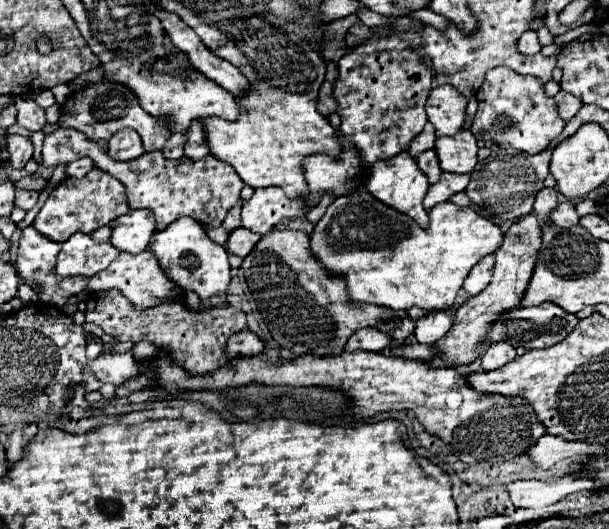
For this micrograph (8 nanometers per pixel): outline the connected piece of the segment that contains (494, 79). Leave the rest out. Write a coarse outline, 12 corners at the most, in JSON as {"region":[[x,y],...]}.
{"region":[[507,67],[475,93],[471,133],[537,155],[565,121],[543,81]]}

